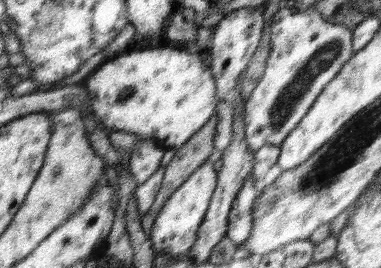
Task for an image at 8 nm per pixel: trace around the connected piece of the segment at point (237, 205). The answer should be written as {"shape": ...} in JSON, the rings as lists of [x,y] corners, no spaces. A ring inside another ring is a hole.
{"shape":[[[254,183],[244,184],[231,208],[227,236],[238,248],[250,234],[253,204],[260,193],[260,187],[255,188]]]}

